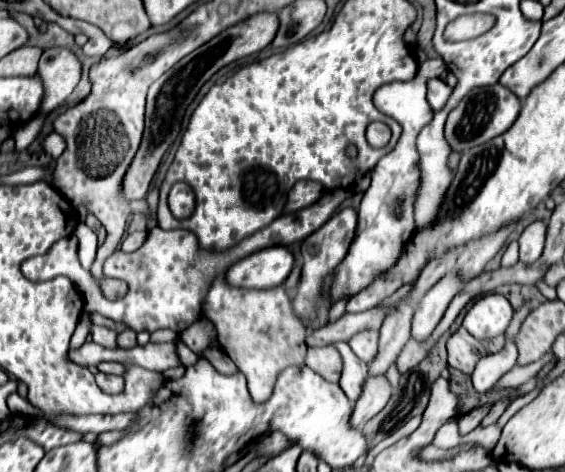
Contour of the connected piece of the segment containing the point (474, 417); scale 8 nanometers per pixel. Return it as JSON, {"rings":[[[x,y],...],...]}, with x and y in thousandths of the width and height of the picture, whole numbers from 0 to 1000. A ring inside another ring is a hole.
{"rings":[[[855,856],[855,860],[837,864],[834,873],[827,873],[827,877],[809,894],[809,898],[812,898],[812,919],[827,919],[827,915],[834,915],[837,907],[844,907],[844,903],[851,898],[851,890],[862,881],[865,864],[869,864],[869,856]]]}

